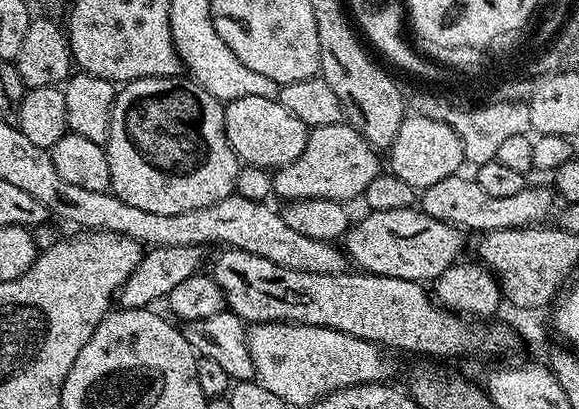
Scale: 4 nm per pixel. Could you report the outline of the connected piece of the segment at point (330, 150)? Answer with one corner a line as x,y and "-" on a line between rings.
344,121
337,125
321,125
308,130
305,149
301,149
301,157
297,157
289,165
278,168
274,172
275,189
274,194
280,195
283,201
293,199
332,199
338,203
348,201
347,199
357,200
364,194
369,187
369,183
381,174
379,167
380,152
372,147
369,141
357,128

